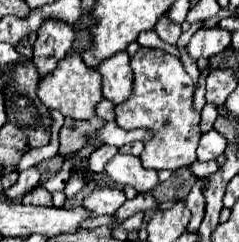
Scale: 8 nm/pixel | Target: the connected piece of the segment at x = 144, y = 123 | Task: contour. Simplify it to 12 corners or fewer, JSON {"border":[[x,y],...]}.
{"border":[[131,56],[133,92],[115,106],[123,130],[153,134],[143,168],[197,160],[201,112],[177,56]]}

